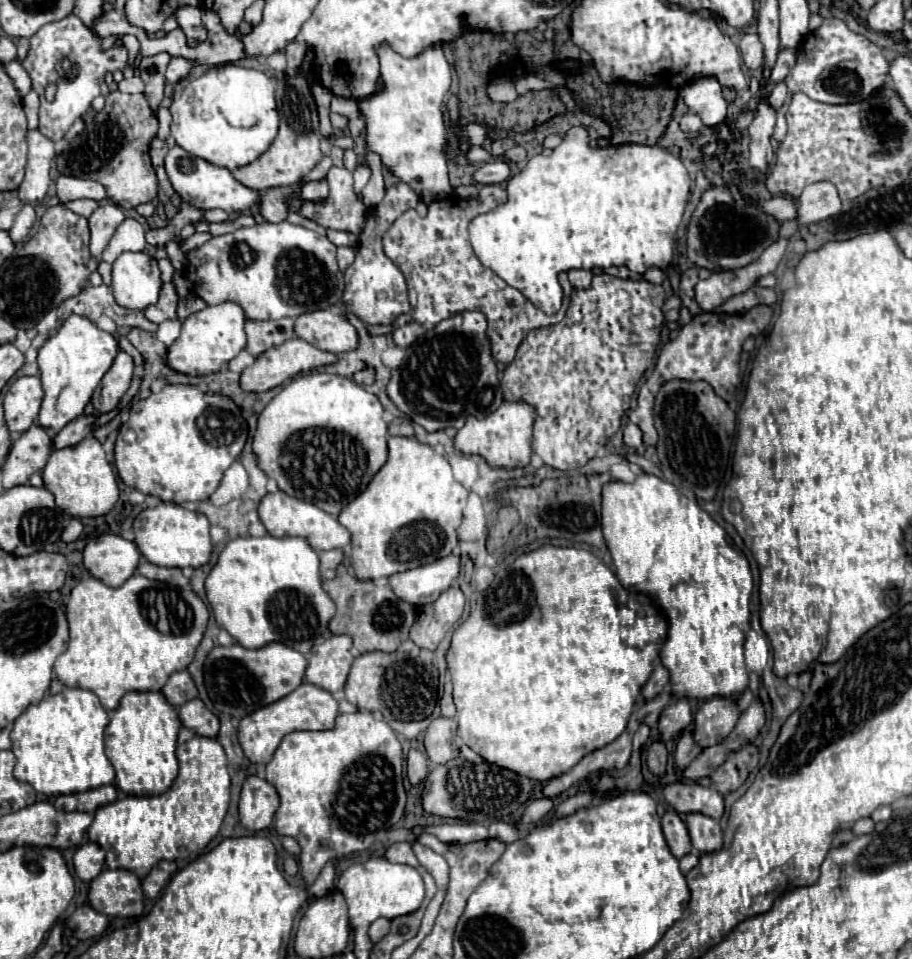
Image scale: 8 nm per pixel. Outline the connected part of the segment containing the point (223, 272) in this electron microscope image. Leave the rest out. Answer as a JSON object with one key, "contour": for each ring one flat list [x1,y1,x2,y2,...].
{"contour":[[290,222,278,224,256,224,250,228,238,228,232,234,214,236,200,248,188,252,186,278,194,284,196,294,208,304,236,302,244,308,250,320,276,320,276,318,298,318,300,314,326,310,342,298,344,280,336,262,336,246,314,230,296,226]]}

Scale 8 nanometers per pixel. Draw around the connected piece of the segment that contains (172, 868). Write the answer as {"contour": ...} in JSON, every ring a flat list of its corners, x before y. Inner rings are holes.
{"contour":[[160,860,152,870,150,874,142,880,142,888,146,892,146,898,154,900,160,896,162,888,168,884,168,880,172,878,172,874,178,870,176,862,168,862,168,860]]}

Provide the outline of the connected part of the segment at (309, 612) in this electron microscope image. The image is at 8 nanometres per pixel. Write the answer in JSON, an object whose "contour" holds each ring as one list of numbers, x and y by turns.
{"contour":[[266,534,262,538,244,536,230,540,206,578,206,594,218,626,228,630,244,648,262,648,270,642,280,642,308,654,318,638,328,636,328,622,336,614,336,604,322,588,320,556,304,538,274,538]]}

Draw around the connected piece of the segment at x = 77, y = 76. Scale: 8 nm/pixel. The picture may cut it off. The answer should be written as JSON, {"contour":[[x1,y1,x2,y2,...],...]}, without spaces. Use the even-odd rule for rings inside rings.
{"contour":[[68,14,62,20,42,26,30,38,30,50,22,66,32,78,32,88,40,94,40,132,50,140,60,140,68,128,88,112,92,100,100,94,100,84,108,72,124,70,128,66,128,50,124,44,114,44,112,48,102,48,102,38,94,34,76,14],[48,82,58,86,56,100,46,102,44,88]]}

